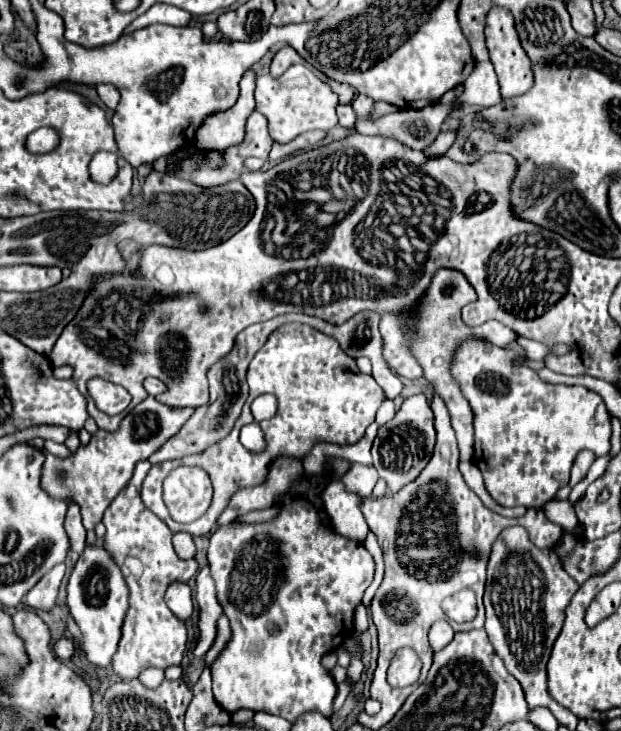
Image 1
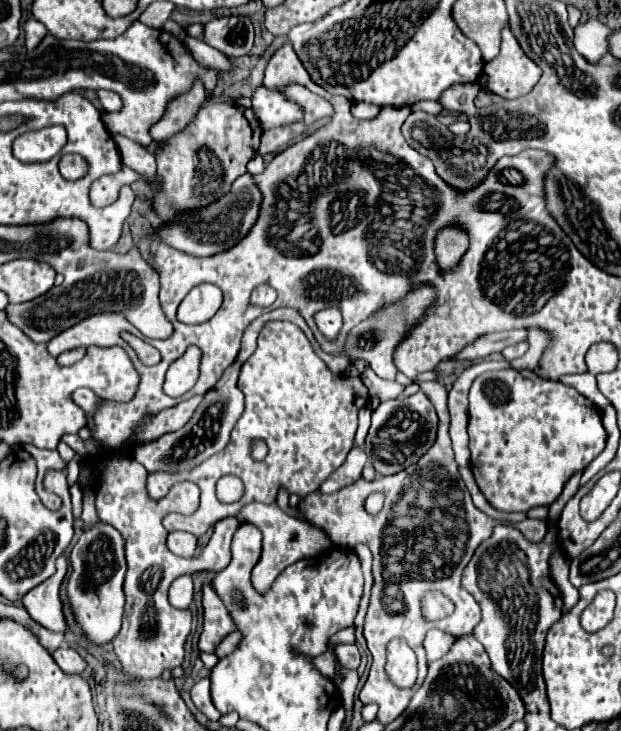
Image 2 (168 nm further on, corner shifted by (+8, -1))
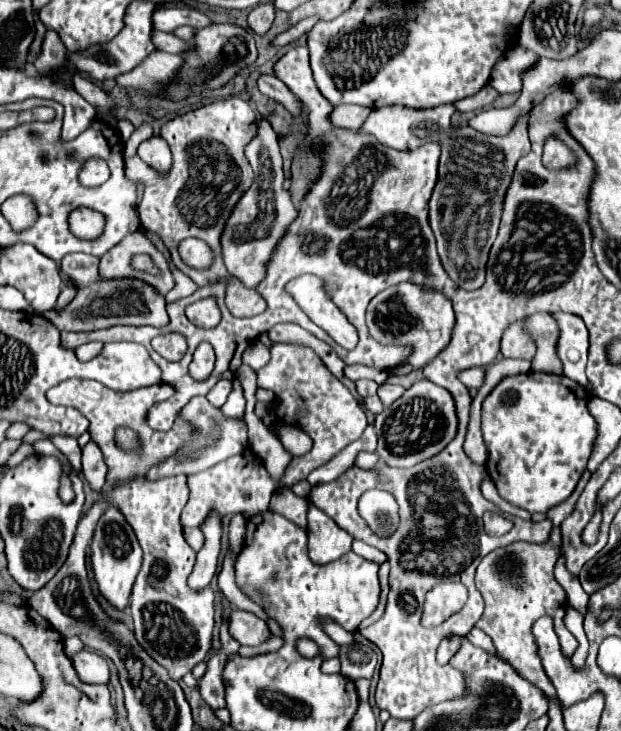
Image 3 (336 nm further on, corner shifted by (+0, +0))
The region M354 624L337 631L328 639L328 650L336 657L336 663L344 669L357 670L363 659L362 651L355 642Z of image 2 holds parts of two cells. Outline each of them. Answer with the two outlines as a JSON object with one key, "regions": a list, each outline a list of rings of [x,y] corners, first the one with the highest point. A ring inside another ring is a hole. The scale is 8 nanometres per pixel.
{"regions":[[[[354,624],[350,627],[337,631],[337,633],[332,636],[332,638],[328,639],[328,650],[330,650],[331,653],[335,654],[336,645],[355,644],[356,642],[354,632]]],[[[340,644],[335,648],[336,663],[344,669],[357,670],[363,659],[362,651],[355,644]]]]}

